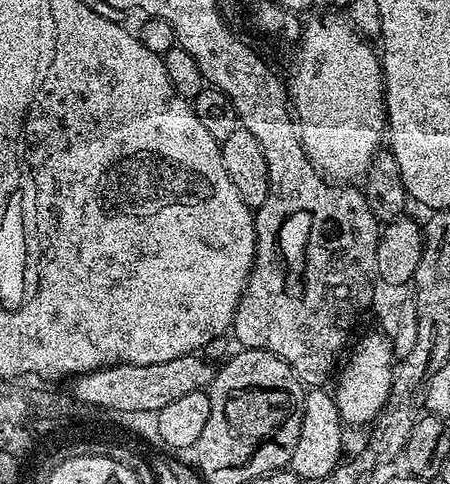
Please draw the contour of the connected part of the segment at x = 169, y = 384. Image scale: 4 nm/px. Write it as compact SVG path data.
M196 354L174 356L174 360L162 360L162 364L135 366L124 362L121 366L103 366L101 370L92 370L84 382L77 384L76 394L79 398L88 398L88 402L101 402L103 406L141 408L146 416L152 416L189 392L211 386L213 373L213 363Z

